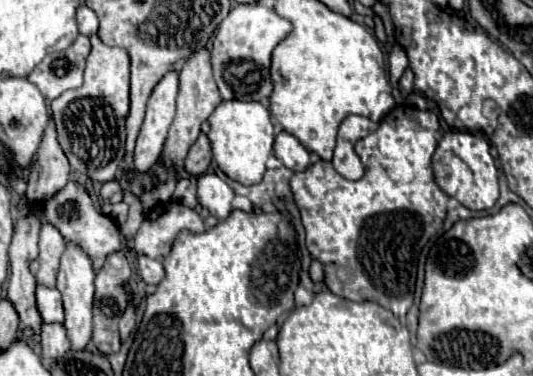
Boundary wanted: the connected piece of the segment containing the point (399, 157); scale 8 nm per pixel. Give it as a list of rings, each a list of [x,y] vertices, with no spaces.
[[[408,103],[404,105],[396,105],[378,125],[376,131],[372,131],[370,135],[366,135],[362,139],[362,165],[364,165],[364,175],[362,179],[358,181],[348,181],[344,179],[340,173],[336,173],[334,165],[330,161],[316,161],[312,163],[308,169],[304,171],[298,171],[294,173],[290,185],[292,185],[292,193],[294,193],[294,199],[296,199],[296,205],[300,209],[300,215],[302,215],[302,223],[306,227],[306,247],[308,251],[312,253],[314,259],[322,261],[324,265],[324,271],[326,271],[326,277],[324,277],[324,283],[328,285],[328,289],[344,299],[350,299],[350,301],[364,301],[364,299],[370,299],[370,301],[376,301],[380,303],[382,307],[390,309],[396,317],[402,317],[406,315],[406,311],[412,307],[412,297],[414,297],[414,283],[416,283],[416,267],[418,267],[418,255],[422,251],[422,247],[428,243],[428,239],[442,227],[444,223],[444,217],[446,217],[446,203],[448,203],[448,195],[436,185],[434,181],[434,171],[432,171],[432,153],[436,151],[436,133],[438,133],[438,117],[432,113],[432,111],[420,111]]]

